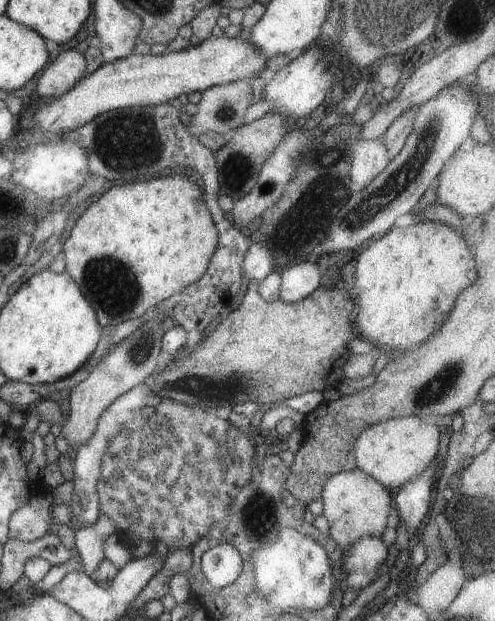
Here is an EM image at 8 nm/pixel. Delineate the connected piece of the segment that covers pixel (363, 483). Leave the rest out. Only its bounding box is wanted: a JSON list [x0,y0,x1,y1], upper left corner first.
[320,469,393,554]

